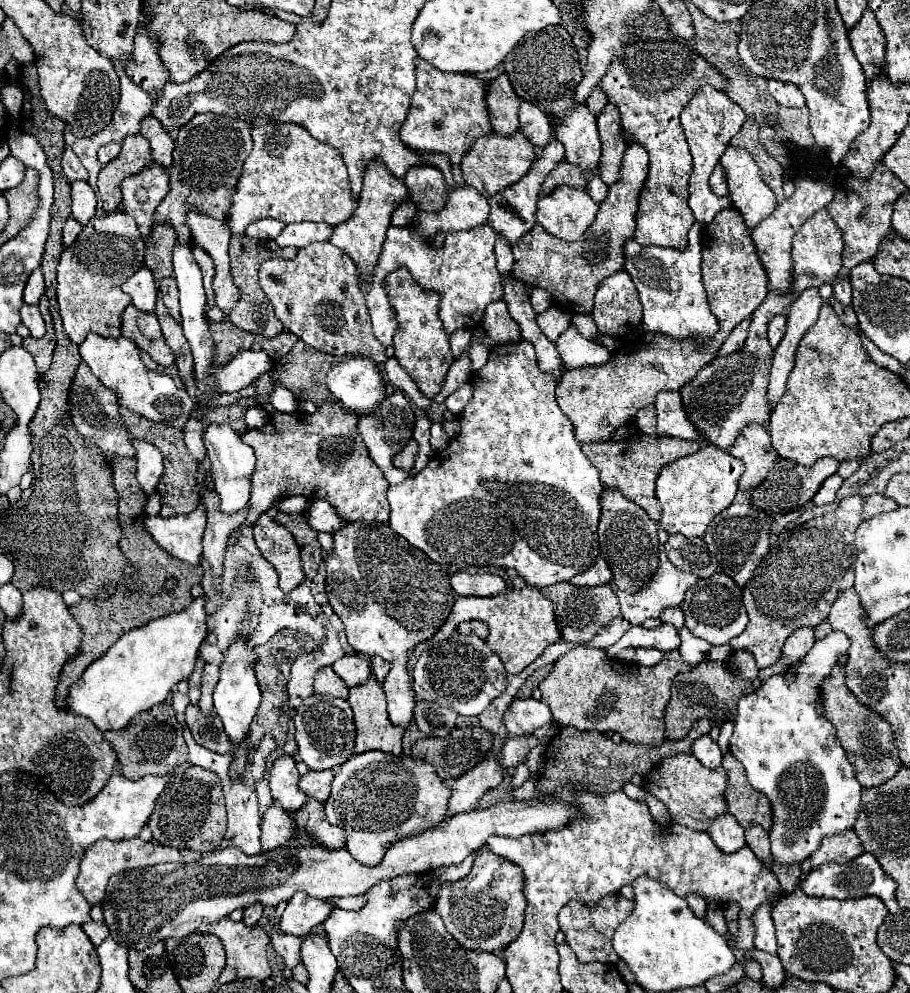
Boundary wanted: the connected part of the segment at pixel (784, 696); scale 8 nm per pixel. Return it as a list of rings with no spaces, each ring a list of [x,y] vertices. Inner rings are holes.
[[[832,631],[828,637],[818,639],[810,653],[802,657],[802,663],[792,667],[792,677],[774,675],[764,681],[754,693],[744,695],[738,701],[738,715],[734,719],[734,733],[730,737],[730,753],[744,765],[750,785],[762,791],[772,805],[772,829],[770,843],[774,861],[780,865],[796,865],[812,857],[818,851],[824,837],[844,833],[854,827],[860,811],[860,783],[854,777],[854,769],[836,739],[834,725],[824,717],[820,707],[820,683],[832,671],[832,665],[846,655],[850,639],[842,631]]]

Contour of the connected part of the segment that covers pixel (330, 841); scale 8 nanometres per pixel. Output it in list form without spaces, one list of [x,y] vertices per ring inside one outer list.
[[[308,799],[308,803],[304,805],[304,811],[308,813],[306,829],[310,831],[310,839],[316,845],[322,845],[326,849],[342,849],[346,845],[344,829],[328,823],[322,803],[318,803],[314,799]]]

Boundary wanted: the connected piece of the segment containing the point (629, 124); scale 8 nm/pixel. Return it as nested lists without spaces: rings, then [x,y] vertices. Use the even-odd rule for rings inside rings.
[[[652,39],[636,41],[628,45],[622,57],[614,59],[608,73],[600,81],[600,87],[606,91],[608,101],[614,103],[620,111],[624,131],[628,131],[632,135],[632,141],[642,145],[650,155],[650,173],[640,193],[638,213],[636,213],[636,233],[634,233],[634,241],[638,241],[642,247],[660,245],[660,247],[672,247],[678,251],[684,251],[688,247],[688,231],[696,221],[688,207],[688,177],[692,173],[692,155],[688,151],[688,143],[684,139],[678,117],[680,117],[680,111],[688,105],[692,95],[702,85],[714,85],[716,89],[724,89],[726,77],[714,67],[710,67],[710,63],[704,61],[698,53],[694,53],[690,47],[676,41],[652,41]]]

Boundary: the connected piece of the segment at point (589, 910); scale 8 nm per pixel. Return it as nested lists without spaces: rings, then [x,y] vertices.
[[[610,895],[604,897],[598,905],[582,905],[580,901],[570,901],[562,911],[558,913],[558,923],[562,933],[566,935],[566,943],[572,947],[576,953],[578,961],[590,963],[590,961],[600,961],[600,963],[616,963],[618,955],[612,949],[612,935],[614,929],[632,913],[634,901],[624,899],[622,895]]]

